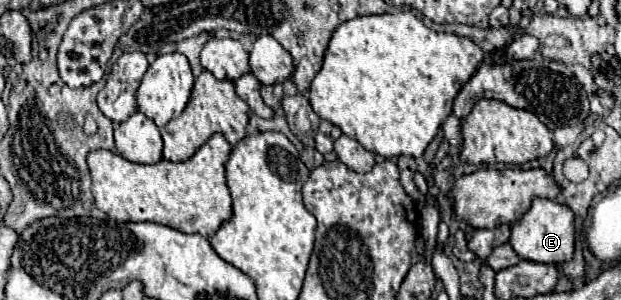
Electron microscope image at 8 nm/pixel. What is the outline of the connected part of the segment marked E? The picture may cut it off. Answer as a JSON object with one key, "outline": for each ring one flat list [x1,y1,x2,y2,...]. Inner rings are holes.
{"outline":[[534,199,528,213,512,225,510,245,524,261,534,263,566,263,574,253,574,213,550,199]]}

